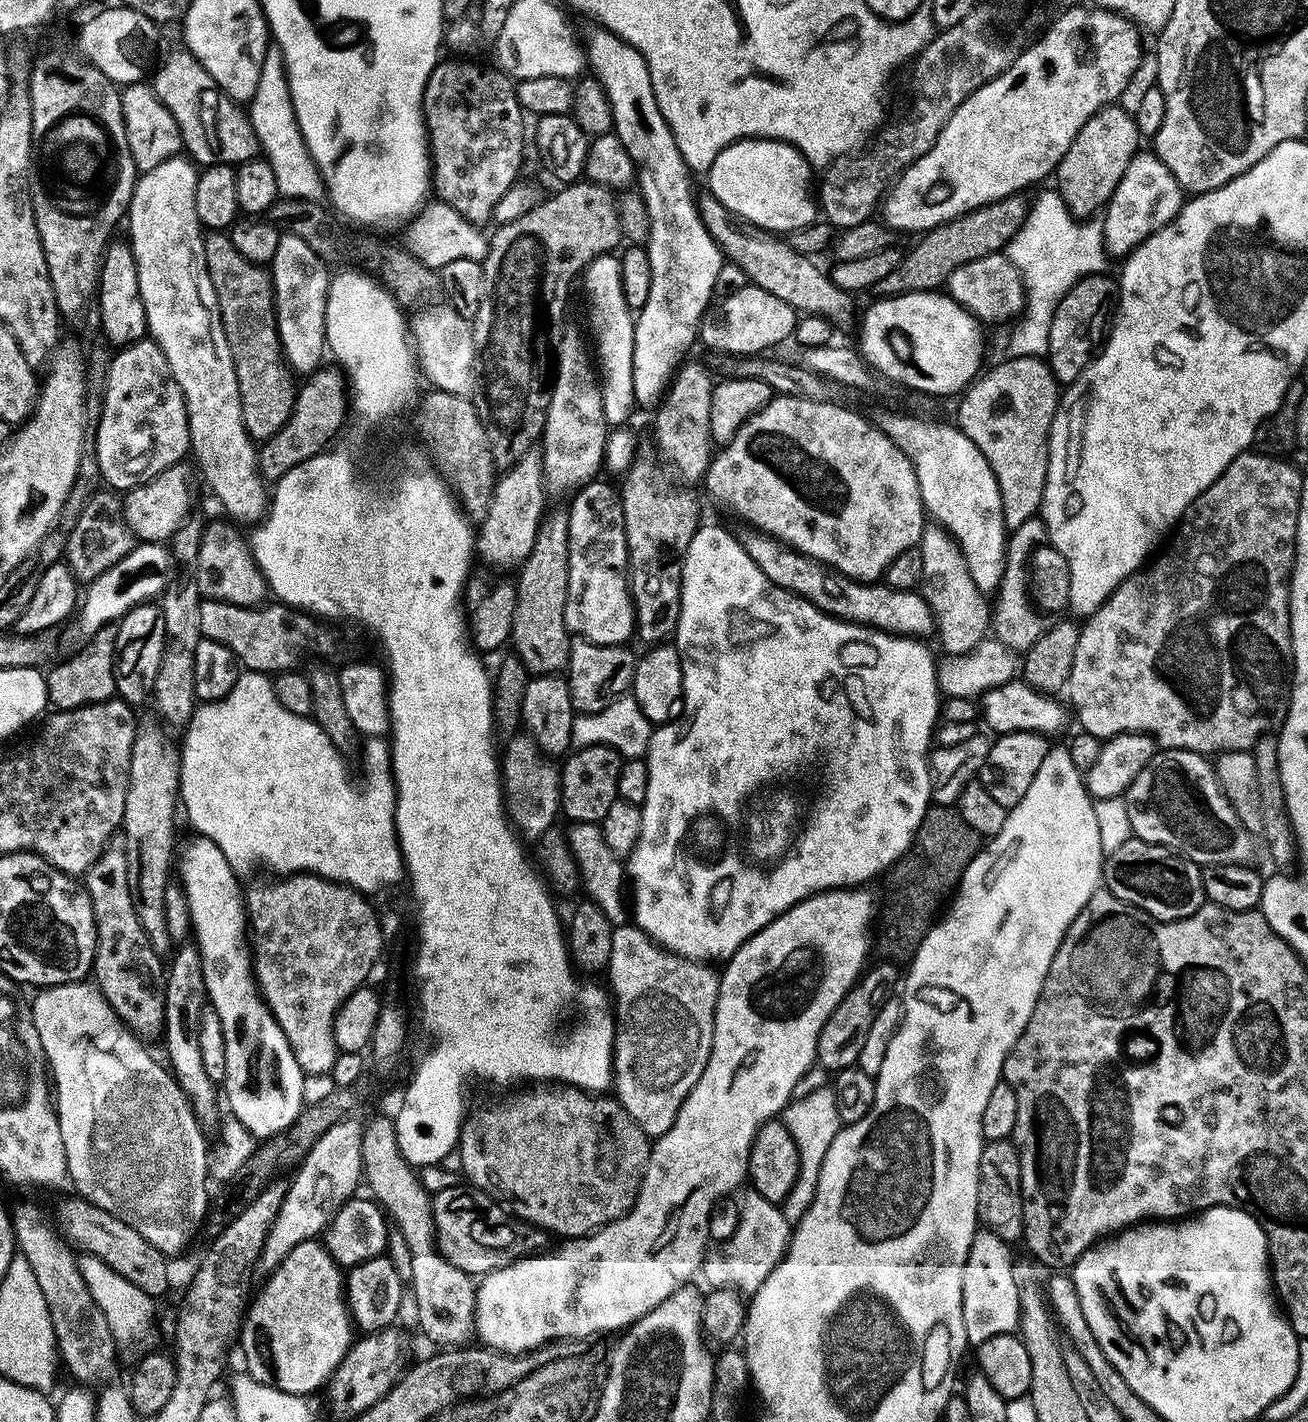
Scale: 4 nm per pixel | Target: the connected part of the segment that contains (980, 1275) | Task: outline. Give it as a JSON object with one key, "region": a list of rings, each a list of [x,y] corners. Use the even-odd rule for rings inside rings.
{"region":[[[978,1234],[972,1239],[970,1254],[962,1270],[962,1322],[966,1322],[969,1345],[984,1346],[995,1336],[1015,1333],[1020,1327],[1020,1287],[1016,1281],[1017,1265],[1002,1238]]]}

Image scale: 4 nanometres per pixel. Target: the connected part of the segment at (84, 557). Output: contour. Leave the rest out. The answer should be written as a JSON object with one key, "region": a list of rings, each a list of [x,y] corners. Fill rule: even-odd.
{"region":[[[98,490],[86,502],[82,514],[78,514],[72,533],[68,535],[68,543],[64,545],[63,559],[77,581],[91,582],[97,580],[106,570],[110,570],[123,556],[130,554],[133,547],[134,537],[124,520],[121,497],[112,490]]]}

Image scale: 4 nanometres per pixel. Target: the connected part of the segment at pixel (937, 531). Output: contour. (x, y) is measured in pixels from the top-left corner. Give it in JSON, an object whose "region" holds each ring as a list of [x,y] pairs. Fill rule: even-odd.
{"region":[[[925,527],[924,537],[918,547],[922,554],[922,578],[918,591],[932,611],[935,635],[940,635],[940,644],[947,655],[965,656],[989,635],[992,622],[989,597],[980,592],[978,586],[974,586],[966,558],[945,528]]]}

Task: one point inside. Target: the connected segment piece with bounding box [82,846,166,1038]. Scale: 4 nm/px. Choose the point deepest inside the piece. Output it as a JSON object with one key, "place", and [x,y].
{"place":[128,973]}

